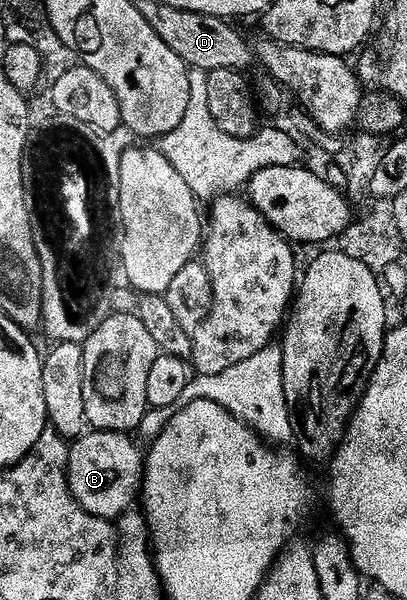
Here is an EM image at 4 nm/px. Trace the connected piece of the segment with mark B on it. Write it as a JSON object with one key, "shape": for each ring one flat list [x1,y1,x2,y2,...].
{"shape":[[92,430,77,437,69,447,68,485,72,497,94,517,115,521,141,495,146,456,132,439,129,433]]}

